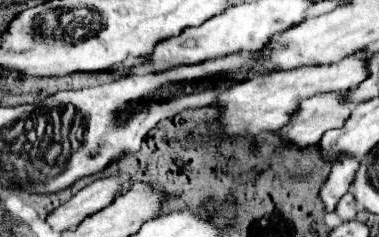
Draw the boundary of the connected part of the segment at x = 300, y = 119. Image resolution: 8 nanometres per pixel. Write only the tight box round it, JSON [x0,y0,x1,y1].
[279,94,351,148]

